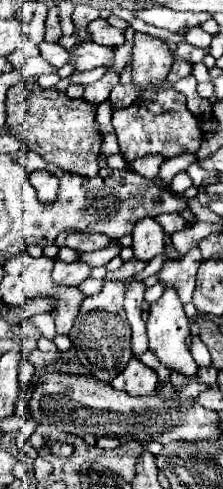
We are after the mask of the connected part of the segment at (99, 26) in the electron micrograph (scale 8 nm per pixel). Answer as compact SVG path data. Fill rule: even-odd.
M94 19L90 21L88 29L86 29L92 37L94 43L98 45L106 45L106 47L116 47L124 43L124 33L116 27L110 27L104 19Z

